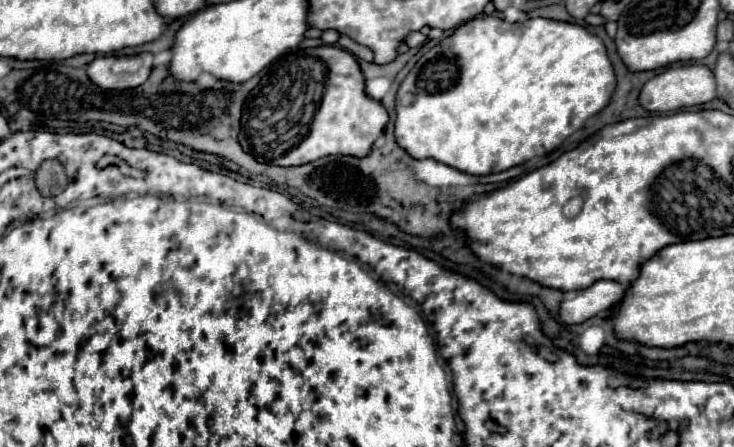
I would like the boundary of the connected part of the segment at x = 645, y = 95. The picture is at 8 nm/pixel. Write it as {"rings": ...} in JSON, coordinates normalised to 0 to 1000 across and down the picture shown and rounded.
{"rings":[[[937,143],[907,152],[888,179],[883,179],[872,206],[872,233],[886,251],[916,251],[924,242],[940,242],[975,219],[975,179],[967,152],[956,143]]]}

